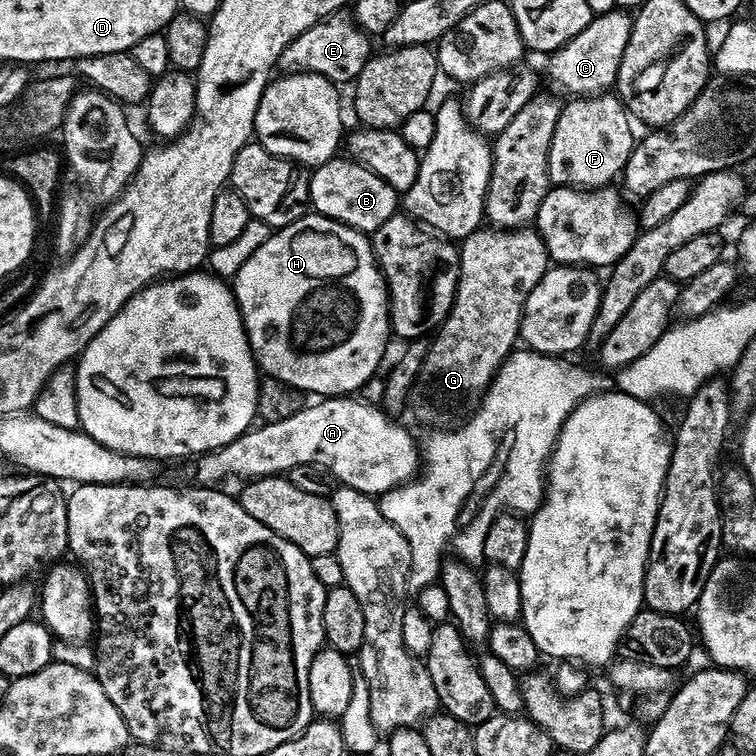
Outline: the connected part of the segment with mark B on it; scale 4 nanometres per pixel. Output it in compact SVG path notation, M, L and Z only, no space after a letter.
M351 158L340 159L330 159L325 164L317 164L311 169L308 177L308 203L311 211L317 216L325 216L351 228L357 228L359 232L374 233L378 230L378 226L382 226L382 222L386 222L386 218L397 215L398 193L385 180L378 178L378 174L366 170L355 160Z

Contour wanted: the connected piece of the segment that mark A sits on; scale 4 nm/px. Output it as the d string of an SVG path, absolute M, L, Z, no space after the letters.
M324 398L312 403L316 404L301 407L298 414L282 418L282 422L261 423L226 447L195 457L189 463L189 481L202 488L216 488L227 476L247 482L313 464L329 472L343 487L376 498L417 475L422 464L418 444L416 448L411 434L399 428L383 407L363 404L358 398Z

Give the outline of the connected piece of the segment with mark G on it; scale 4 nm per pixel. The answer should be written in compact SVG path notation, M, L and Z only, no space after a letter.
M481 226L458 244L458 279L452 309L428 344L428 352L412 387L410 412L420 424L429 424L432 430L452 430L469 414L476 411L484 393L492 385L504 359L512 355L518 344L520 319L527 296L550 267L548 251L540 233L531 227L515 230L497 230Z

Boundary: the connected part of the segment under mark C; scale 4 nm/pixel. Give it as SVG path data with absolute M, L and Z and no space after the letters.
M613 10L593 15L582 34L578 34L547 57L548 76L557 88L555 91L565 92L565 97L568 98L607 93L615 85L622 54L626 54L626 42L630 42L631 29L632 16L627 11Z

